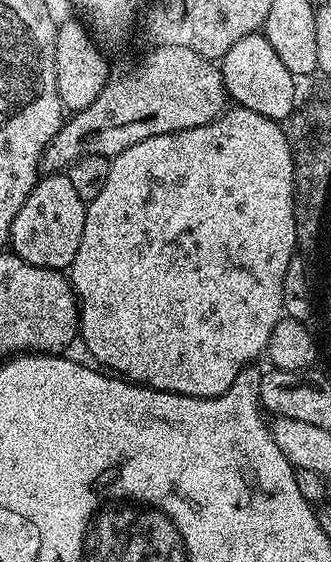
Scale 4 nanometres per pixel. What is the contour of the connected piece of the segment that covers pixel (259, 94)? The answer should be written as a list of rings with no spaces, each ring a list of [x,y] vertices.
[[[261,32],[242,37],[233,48],[225,52],[221,59],[221,69],[227,97],[236,107],[252,110],[277,123],[282,123],[294,112],[297,105],[293,100],[297,87],[296,75],[291,74],[285,64],[281,64],[281,56],[277,56],[273,44],[269,44]]]

